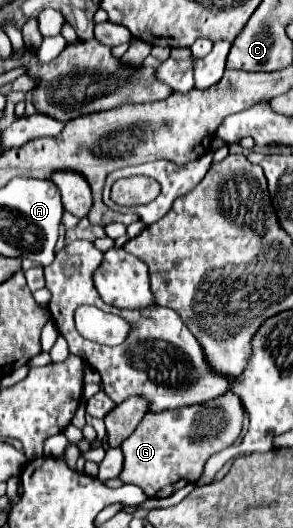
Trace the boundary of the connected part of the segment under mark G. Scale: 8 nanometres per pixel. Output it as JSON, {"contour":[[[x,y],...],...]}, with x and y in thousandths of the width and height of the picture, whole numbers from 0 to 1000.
{"contour":[[[754,746],[747,754],[727,754],[727,761],[666,765],[666,769],[618,769],[611,777],[556,777],[543,784],[502,780],[495,792],[474,799],[461,818],[413,841],[427,879],[406,898],[420,917],[461,917],[488,924],[488,932],[509,943],[577,943],[590,932],[638,917],[666,917],[693,902],[700,875],[754,856],[761,848],[788,845],[829,811],[829,769],[802,746]]]}

